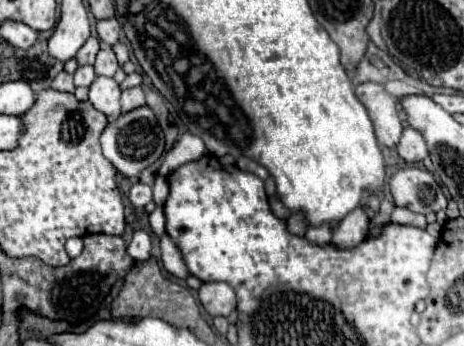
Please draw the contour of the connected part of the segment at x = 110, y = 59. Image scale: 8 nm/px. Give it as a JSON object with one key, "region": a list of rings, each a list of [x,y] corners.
{"region":[[[102,47],[96,55],[96,63],[94,63],[94,69],[98,75],[106,75],[106,77],[112,77],[118,69],[118,63],[116,63],[116,55],[110,47]]]}

